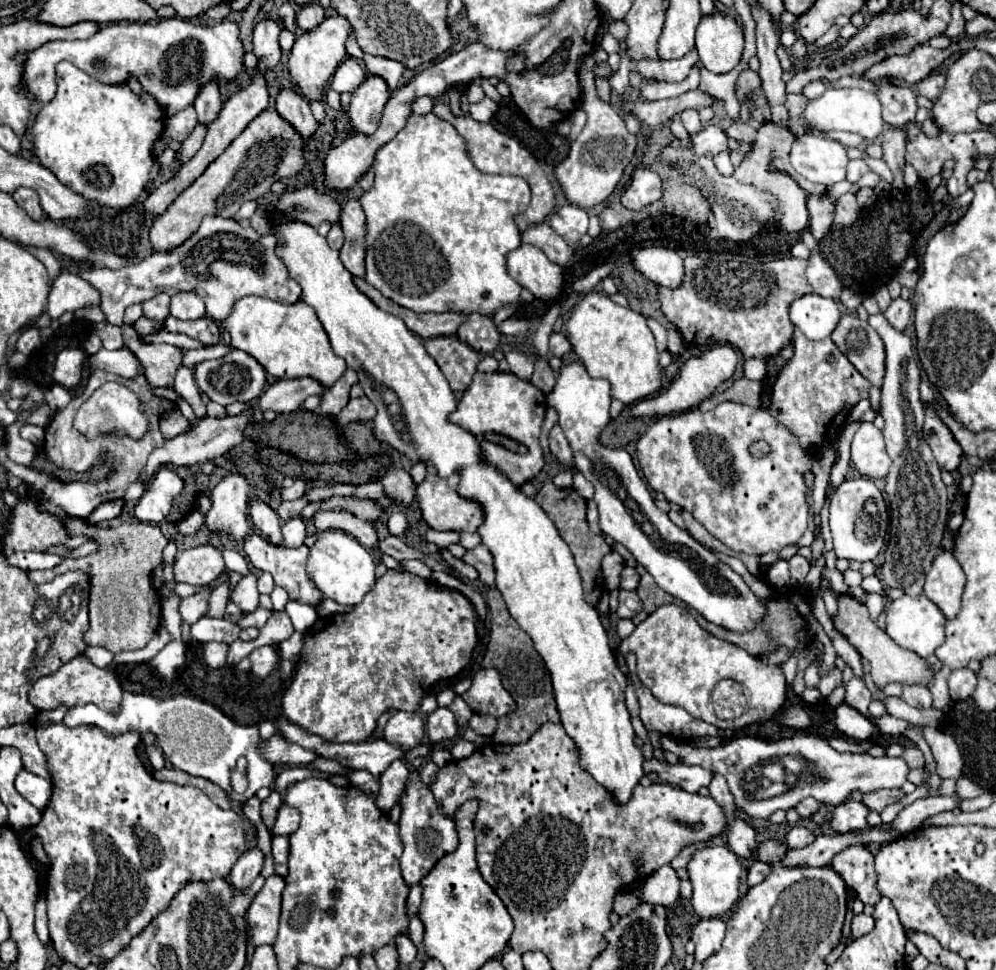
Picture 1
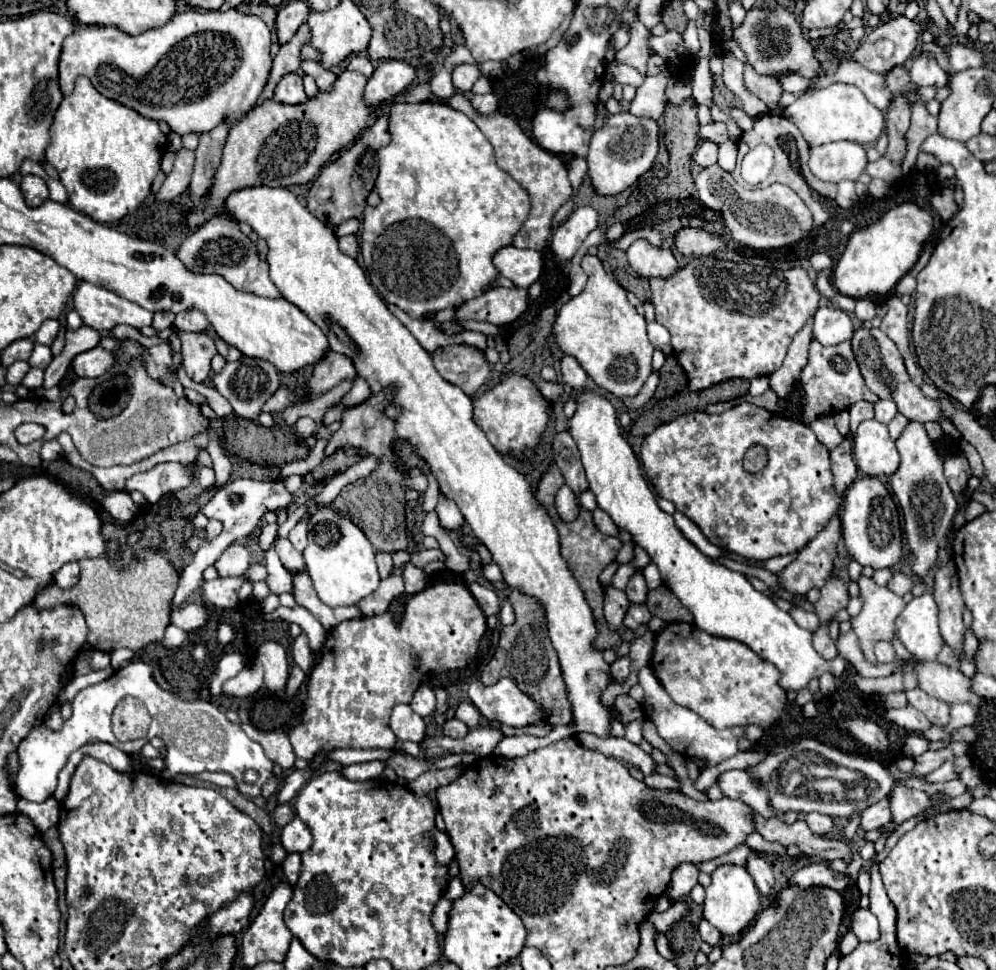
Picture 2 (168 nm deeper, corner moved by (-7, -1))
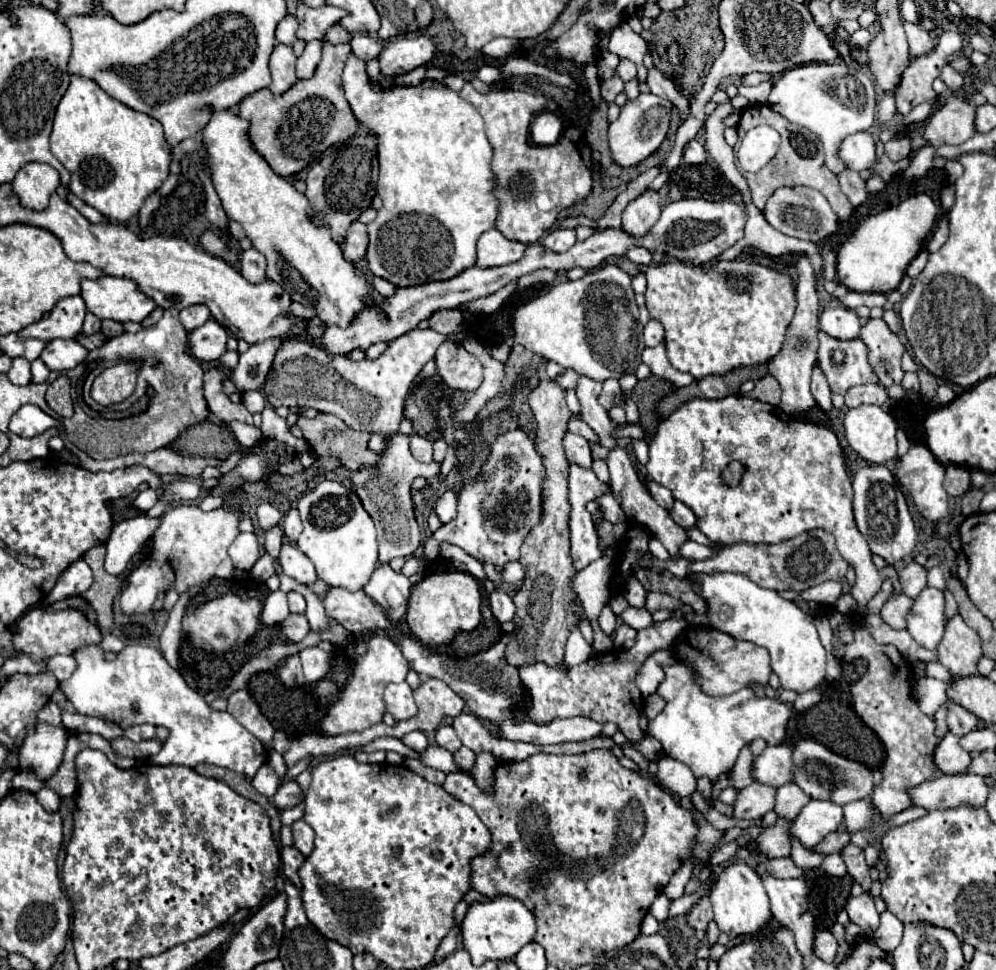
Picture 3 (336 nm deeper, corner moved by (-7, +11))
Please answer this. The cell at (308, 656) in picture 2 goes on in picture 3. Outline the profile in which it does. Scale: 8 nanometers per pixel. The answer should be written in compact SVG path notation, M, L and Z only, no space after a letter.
M307 646L299 652L301 664L303 664L303 672L305 672L305 680L309 684L321 680L329 668L331 668L331 658L327 652L323 652L319 646Z

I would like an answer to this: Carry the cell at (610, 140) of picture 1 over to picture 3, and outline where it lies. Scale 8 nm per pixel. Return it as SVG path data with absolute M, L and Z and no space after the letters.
M639 94L639 98L627 100L627 104L621 106L619 118L611 122L607 130L607 140L609 140L609 150L613 154L613 162L619 164L621 168L631 168L631 166L637 166L647 156L651 156L661 146L669 130L671 108L673 106L669 100L657 98L655 94Z

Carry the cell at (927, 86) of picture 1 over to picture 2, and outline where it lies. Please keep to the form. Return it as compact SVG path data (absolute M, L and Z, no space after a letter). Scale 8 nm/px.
M921 48L915 50L915 56L909 66L909 74L913 84L917 86L937 86L943 88L949 82L947 72L937 64L935 56L929 52L923 52Z

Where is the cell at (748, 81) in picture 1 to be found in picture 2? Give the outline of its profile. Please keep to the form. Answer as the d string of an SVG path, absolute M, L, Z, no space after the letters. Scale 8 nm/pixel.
M905 16L889 20L865 36L859 48L851 52L851 58L867 70L881 74L883 70L891 70L891 66L901 66L913 56L923 26Z

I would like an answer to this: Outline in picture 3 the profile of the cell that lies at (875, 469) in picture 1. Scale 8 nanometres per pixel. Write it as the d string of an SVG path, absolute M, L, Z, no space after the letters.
M875 404L849 408L845 414L845 436L849 446L871 464L897 458L895 420Z

